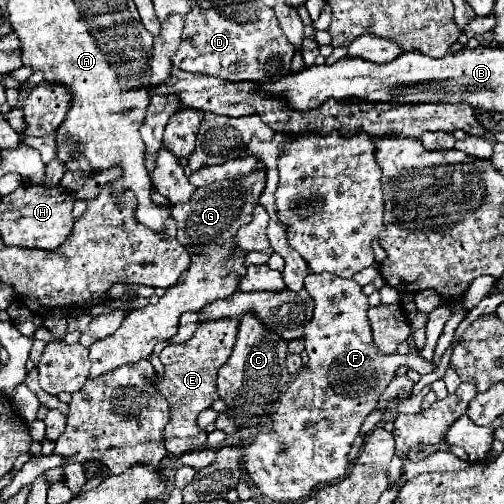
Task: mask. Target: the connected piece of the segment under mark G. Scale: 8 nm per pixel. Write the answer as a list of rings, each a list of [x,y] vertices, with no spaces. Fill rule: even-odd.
[[[258,168],[254,174],[248,174],[240,180],[216,182],[206,188],[198,188],[188,204],[178,204],[172,208],[172,218],[176,220],[178,242],[182,246],[190,246],[190,268],[182,284],[172,286],[160,298],[156,306],[148,304],[144,308],[130,310],[124,318],[124,324],[108,338],[96,340],[90,346],[90,378],[98,378],[100,374],[114,370],[124,364],[134,364],[142,358],[148,358],[158,342],[172,338],[178,332],[178,320],[184,312],[198,312],[206,308],[210,302],[218,298],[226,298],[234,294],[240,286],[240,280],[246,274],[246,268],[234,272],[234,264],[242,264],[240,258],[230,258],[232,236],[238,228],[246,226],[252,218],[254,204],[258,202],[266,184],[266,168]]]

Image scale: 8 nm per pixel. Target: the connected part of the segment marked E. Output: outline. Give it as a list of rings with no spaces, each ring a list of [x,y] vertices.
[[[214,320],[202,322],[194,336],[184,344],[166,346],[160,352],[160,360],[164,364],[164,374],[156,376],[156,388],[170,402],[170,422],[164,428],[164,446],[170,454],[186,454],[190,450],[206,448],[206,432],[196,426],[196,416],[200,410],[210,408],[214,400],[218,400],[216,392],[216,374],[226,364],[238,334],[236,320]]]

